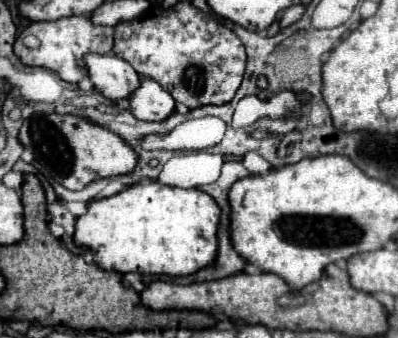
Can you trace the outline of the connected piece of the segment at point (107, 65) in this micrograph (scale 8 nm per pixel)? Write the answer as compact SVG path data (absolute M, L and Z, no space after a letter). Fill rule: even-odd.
M89 53L83 61L95 89L111 101L127 99L139 87L137 71L117 55Z

